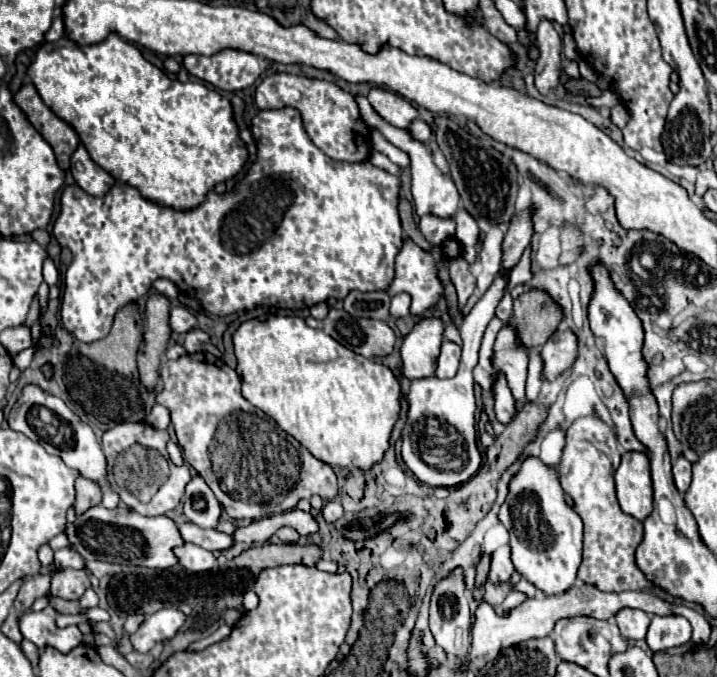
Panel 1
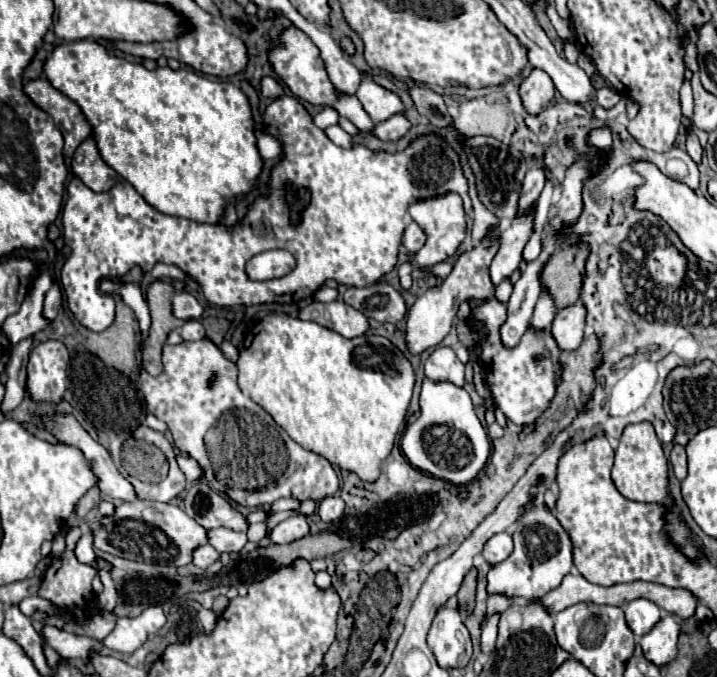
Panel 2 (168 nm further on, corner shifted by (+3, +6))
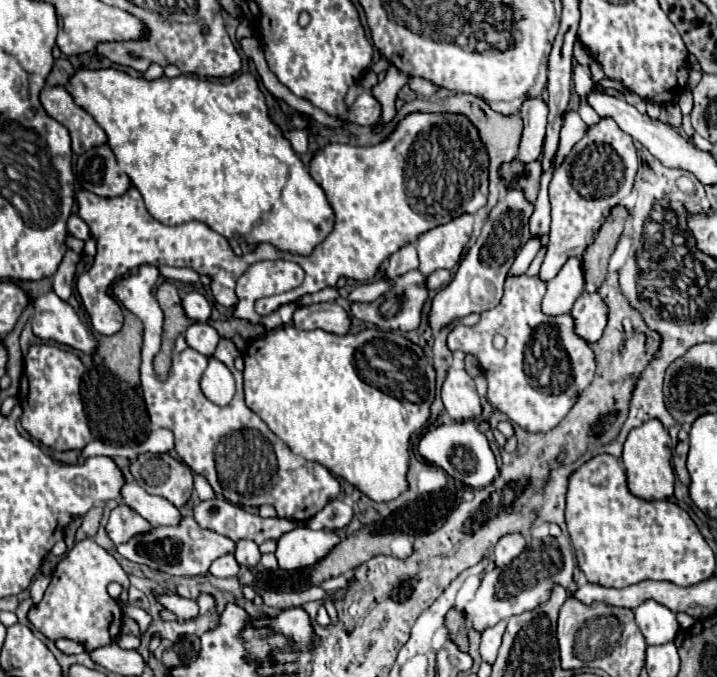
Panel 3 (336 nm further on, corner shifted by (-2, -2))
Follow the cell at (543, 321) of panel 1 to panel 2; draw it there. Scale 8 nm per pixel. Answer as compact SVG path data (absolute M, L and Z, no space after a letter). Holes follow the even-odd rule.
M564 246L558 248L540 272L540 286L548 290L558 310L578 302L580 280L584 272L586 246Z

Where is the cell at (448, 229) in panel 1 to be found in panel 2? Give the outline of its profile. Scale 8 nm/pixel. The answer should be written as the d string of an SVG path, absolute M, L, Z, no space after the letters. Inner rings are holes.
M410 220L410 224L406 226L404 232L404 246L408 252L418 252L424 244L426 244L426 232L422 226L418 226L414 220Z

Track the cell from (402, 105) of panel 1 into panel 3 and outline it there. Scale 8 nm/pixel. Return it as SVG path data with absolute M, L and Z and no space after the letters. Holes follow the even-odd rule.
M363 92L351 106L347 120L357 126L373 126L381 118L381 104L369 94Z

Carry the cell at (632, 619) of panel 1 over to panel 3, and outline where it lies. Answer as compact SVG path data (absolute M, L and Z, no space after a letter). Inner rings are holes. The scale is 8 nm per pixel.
M647 600L633 612L647 644L667 644L675 640L679 624L675 620L675 612L669 608L657 604L655 600Z

